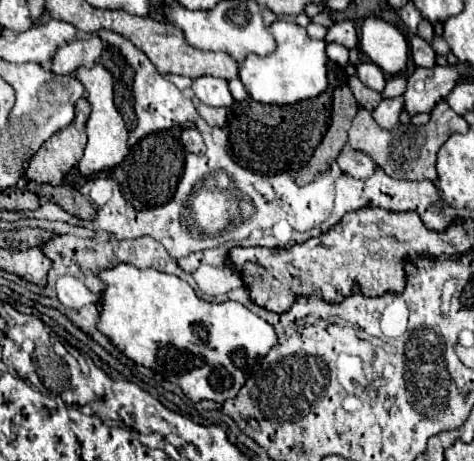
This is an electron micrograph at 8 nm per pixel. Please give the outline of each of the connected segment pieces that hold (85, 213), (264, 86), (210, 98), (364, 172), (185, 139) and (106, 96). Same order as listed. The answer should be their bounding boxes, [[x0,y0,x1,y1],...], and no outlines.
[[27,182,95,220],[241,20,327,104],[193,76,235,106],[337,144,375,178],[181,128,205,154],[75,64,129,176]]

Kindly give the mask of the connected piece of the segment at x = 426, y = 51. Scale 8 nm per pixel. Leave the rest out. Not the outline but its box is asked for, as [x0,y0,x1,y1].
[411,36,435,68]

